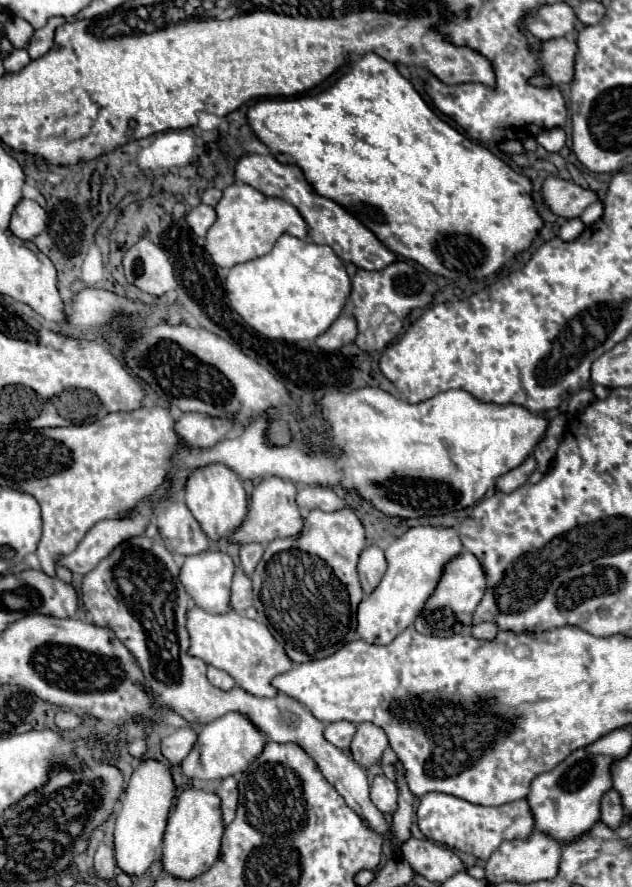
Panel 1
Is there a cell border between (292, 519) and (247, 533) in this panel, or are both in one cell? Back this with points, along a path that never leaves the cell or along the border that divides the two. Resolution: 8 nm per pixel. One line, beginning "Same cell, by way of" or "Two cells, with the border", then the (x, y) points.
Same cell, by way of (268, 514)

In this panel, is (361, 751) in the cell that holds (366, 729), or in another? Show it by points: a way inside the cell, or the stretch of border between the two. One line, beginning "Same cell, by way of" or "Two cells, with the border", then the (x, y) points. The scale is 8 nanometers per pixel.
Same cell, by way of (370, 743)

